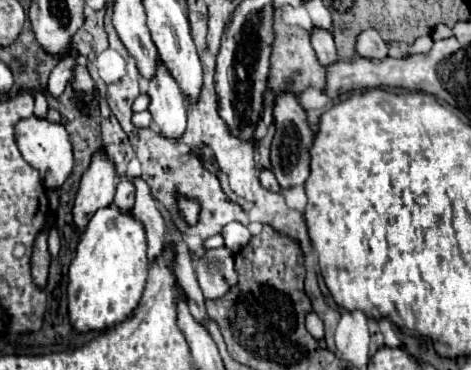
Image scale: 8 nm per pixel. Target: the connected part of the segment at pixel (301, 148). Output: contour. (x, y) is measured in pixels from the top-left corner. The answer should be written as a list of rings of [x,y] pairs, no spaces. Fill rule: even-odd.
[[[291,90],[279,92],[277,100],[273,104],[273,120],[275,120],[275,136],[271,144],[271,164],[273,164],[273,174],[277,176],[277,182],[281,188],[291,188],[297,184],[305,184],[309,176],[309,148],[313,146],[313,130],[307,122],[307,114],[303,106],[299,104],[299,96]]]

